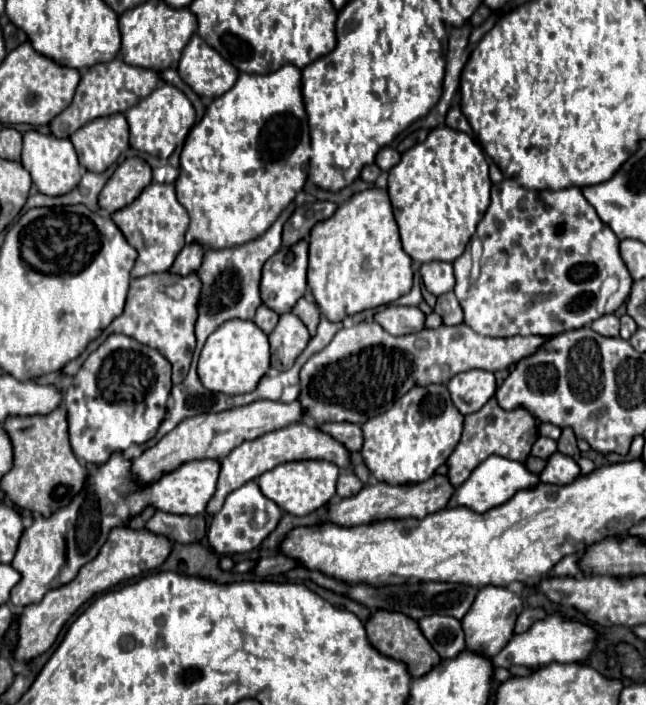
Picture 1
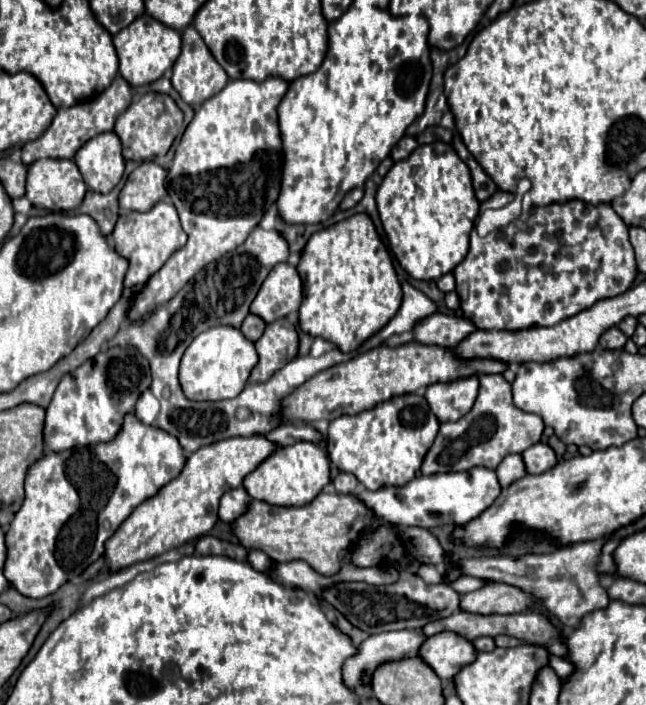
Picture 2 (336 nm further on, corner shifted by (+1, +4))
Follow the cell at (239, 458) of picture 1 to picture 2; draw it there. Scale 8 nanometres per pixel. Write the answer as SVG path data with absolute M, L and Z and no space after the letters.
M265 436L227 438L217 444L203 446L187 456L187 462L177 478L165 484L153 498L129 514L119 526L117 534L105 542L105 566L109 572L119 572L131 564L151 560L171 548L179 548L191 540L197 540L213 528L217 522L217 508L221 496L243 484L243 478L253 472L277 446Z

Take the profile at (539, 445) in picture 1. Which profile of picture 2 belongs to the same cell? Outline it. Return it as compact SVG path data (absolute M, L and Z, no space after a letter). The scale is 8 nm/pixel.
M509 454L501 466L497 468L497 478L499 478L499 484L505 488L505 486L511 486L515 480L523 478L525 476L525 464L521 460L519 454Z

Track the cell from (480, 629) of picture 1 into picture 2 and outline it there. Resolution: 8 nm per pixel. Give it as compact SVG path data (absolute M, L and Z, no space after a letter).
M439 632L425 640L425 646L419 650L421 660L435 670L435 674L447 682L463 666L475 660L475 648L471 642L453 632Z

